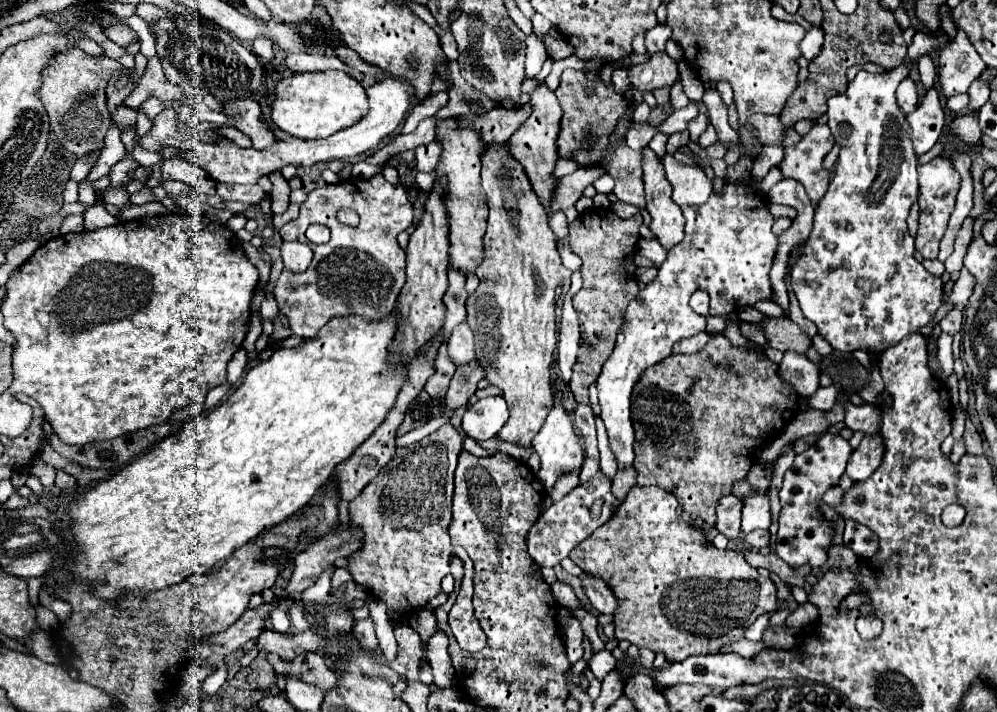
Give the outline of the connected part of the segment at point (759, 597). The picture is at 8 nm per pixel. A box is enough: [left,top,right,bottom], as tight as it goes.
[570,486,778,664]

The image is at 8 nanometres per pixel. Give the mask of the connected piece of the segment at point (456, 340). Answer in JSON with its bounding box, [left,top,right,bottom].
[448,322,476,366]

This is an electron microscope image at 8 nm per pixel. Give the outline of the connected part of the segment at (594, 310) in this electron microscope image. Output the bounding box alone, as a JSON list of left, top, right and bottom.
[570,212,642,404]

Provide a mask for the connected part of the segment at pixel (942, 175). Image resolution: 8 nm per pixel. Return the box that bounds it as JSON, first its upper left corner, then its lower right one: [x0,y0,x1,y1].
[916,154,960,258]

